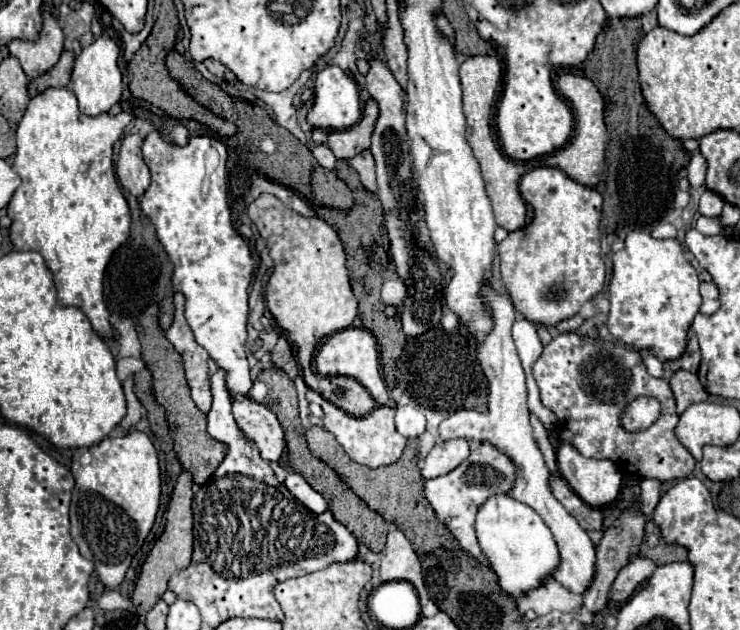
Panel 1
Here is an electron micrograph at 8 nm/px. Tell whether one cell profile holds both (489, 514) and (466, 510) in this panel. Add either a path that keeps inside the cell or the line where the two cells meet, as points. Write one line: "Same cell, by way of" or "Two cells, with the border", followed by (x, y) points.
Two cells, with the border (487, 564), (486, 556), (483, 554), (482, 549), (480, 549), (475, 530), (475, 520), (478, 511), (490, 497), (511, 494)

